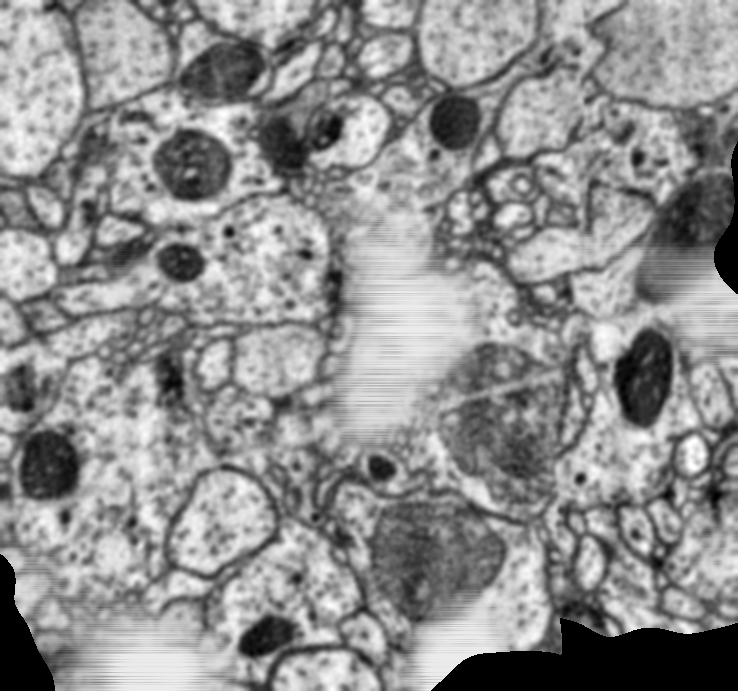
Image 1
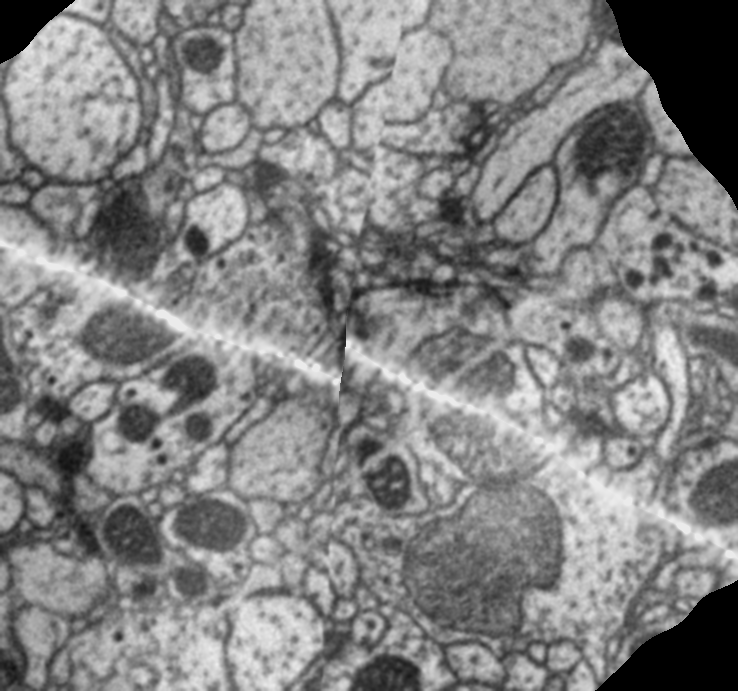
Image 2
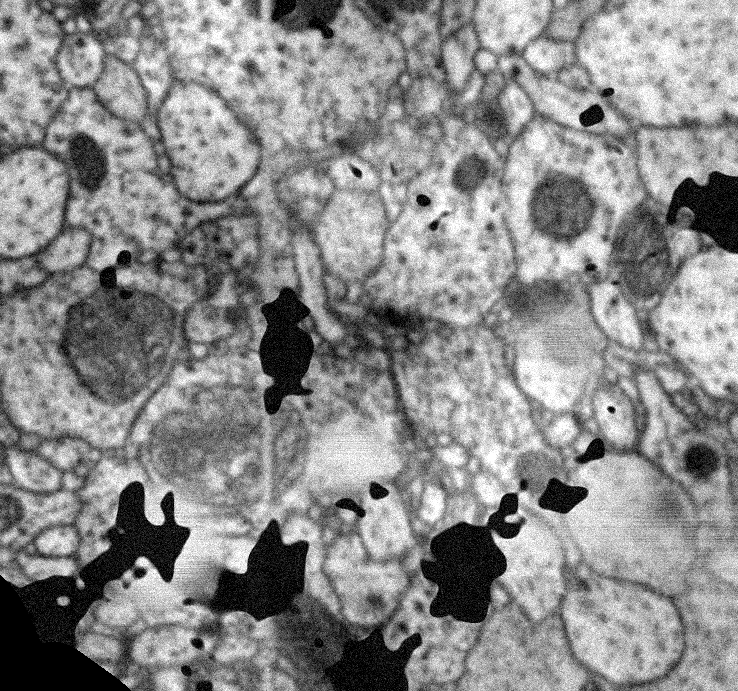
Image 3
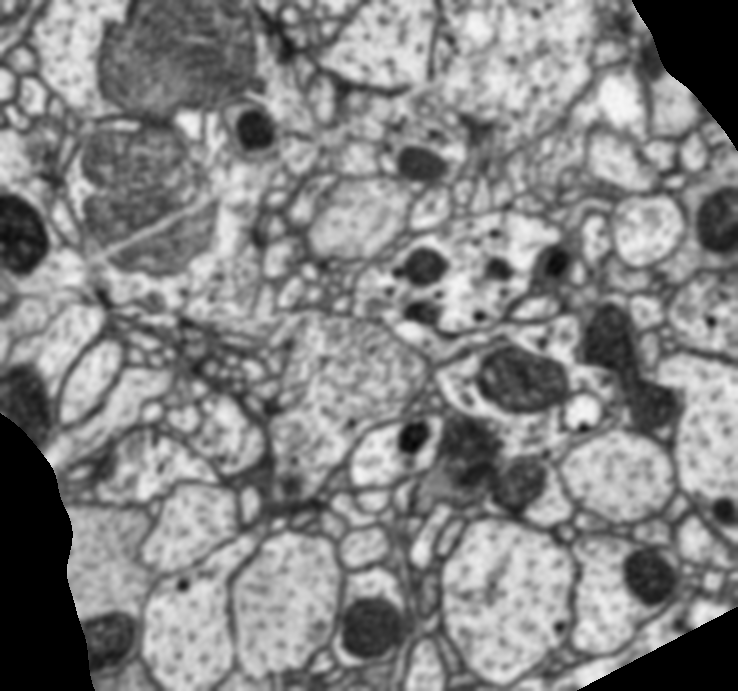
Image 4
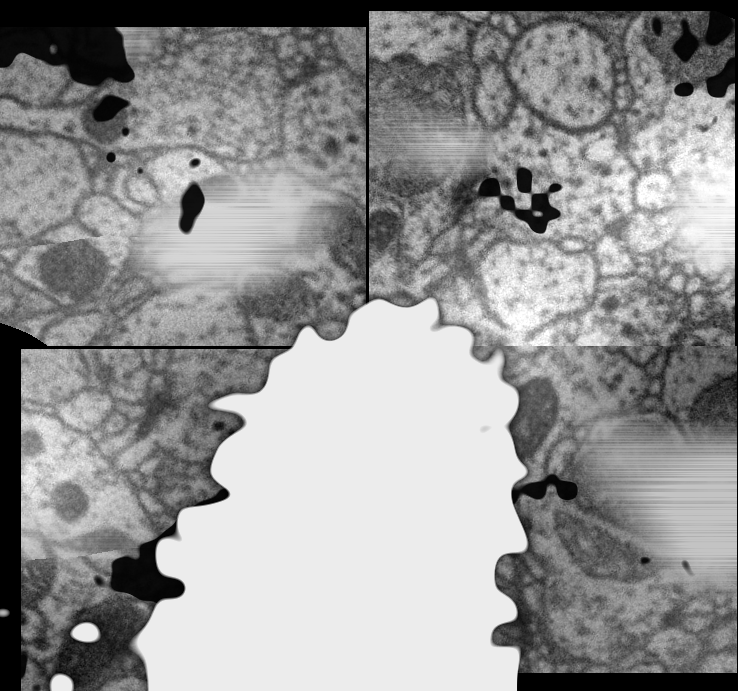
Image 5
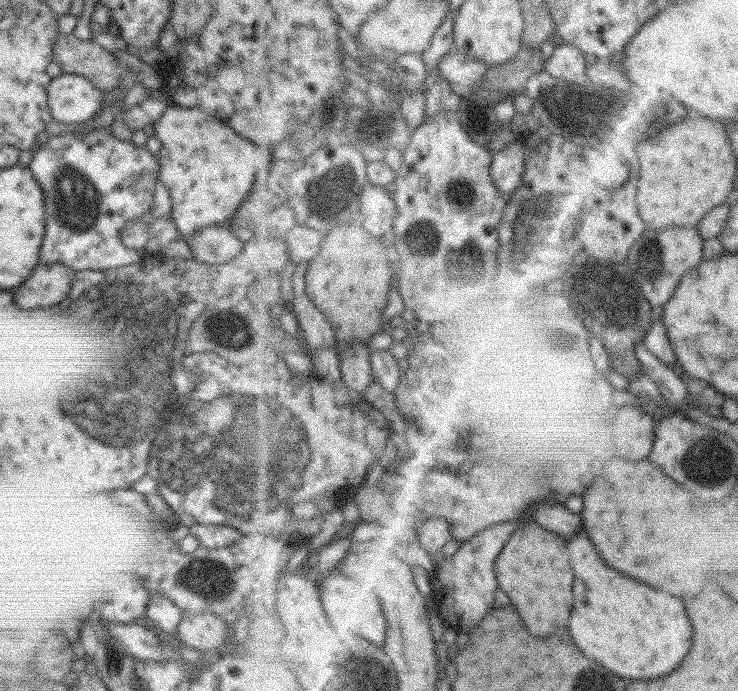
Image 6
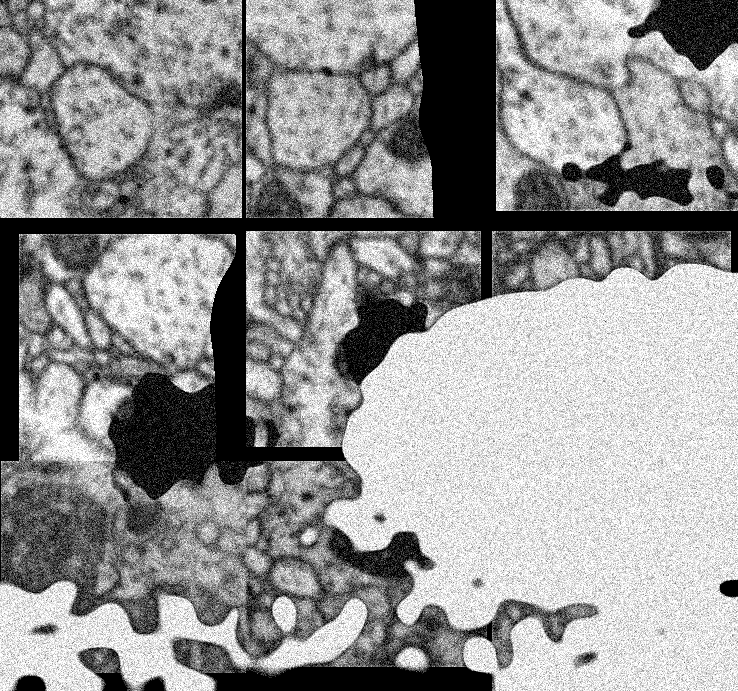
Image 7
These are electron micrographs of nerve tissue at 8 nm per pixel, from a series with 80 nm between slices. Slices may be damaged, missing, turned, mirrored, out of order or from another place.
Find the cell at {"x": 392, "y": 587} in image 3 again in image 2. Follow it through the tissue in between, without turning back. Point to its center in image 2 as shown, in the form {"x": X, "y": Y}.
{"x": 518, "y": 221}

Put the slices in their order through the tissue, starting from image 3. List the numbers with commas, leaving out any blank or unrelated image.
3, 1, 7, 5, 4, 6, 2

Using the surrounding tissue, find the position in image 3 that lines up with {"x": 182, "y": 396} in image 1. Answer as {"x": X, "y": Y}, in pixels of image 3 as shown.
{"x": 339, "y": 141}

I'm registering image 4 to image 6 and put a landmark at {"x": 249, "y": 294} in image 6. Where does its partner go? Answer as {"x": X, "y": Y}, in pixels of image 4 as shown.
{"x": 295, "y": 140}

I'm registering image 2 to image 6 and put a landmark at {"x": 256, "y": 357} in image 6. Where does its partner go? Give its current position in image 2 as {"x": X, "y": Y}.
{"x": 395, "y": 451}

